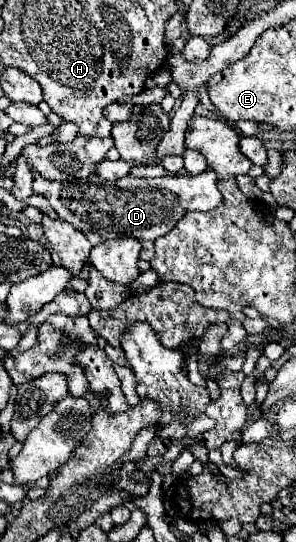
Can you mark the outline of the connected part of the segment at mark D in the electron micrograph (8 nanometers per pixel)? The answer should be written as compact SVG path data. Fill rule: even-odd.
M205 170L197 176L167 176L167 178L135 178L127 176L117 182L109 182L101 176L89 176L87 180L51 182L35 176L33 190L45 194L51 208L59 218L67 220L81 232L95 232L103 238L137 238L157 240L165 236L187 210L213 210L223 202L217 190L217 174Z

